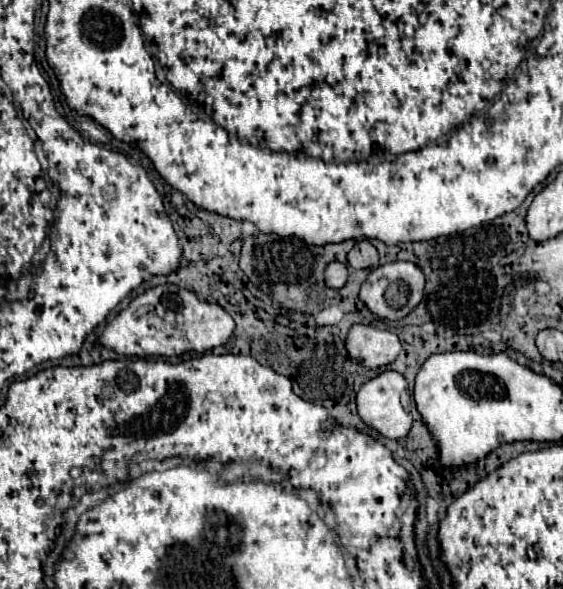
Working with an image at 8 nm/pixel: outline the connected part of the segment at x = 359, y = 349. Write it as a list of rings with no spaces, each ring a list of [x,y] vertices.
[[[353,325],[345,345],[349,357],[369,369],[393,363],[401,351],[401,343],[395,333],[381,331],[371,325]]]

